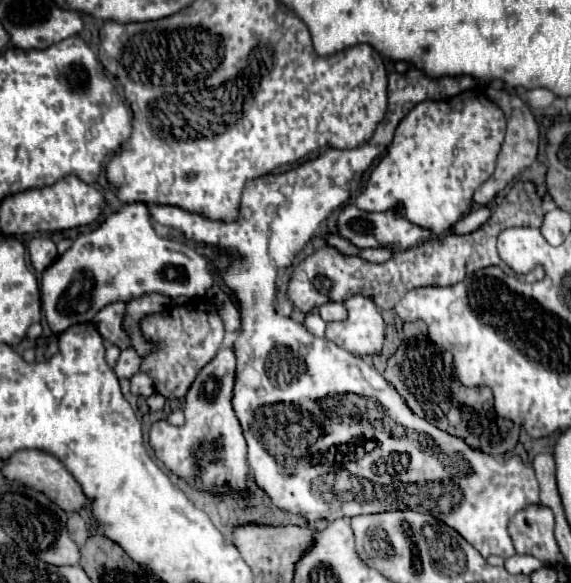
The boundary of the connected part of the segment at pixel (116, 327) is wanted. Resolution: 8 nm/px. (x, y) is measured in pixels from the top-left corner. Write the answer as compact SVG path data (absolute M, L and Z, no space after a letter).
M115 301L115 303L109 303L107 307L103 307L95 315L95 325L97 325L101 337L107 339L109 343L117 345L121 351L131 347L131 339L127 335L127 329L123 327L125 313L127 313L127 303Z

